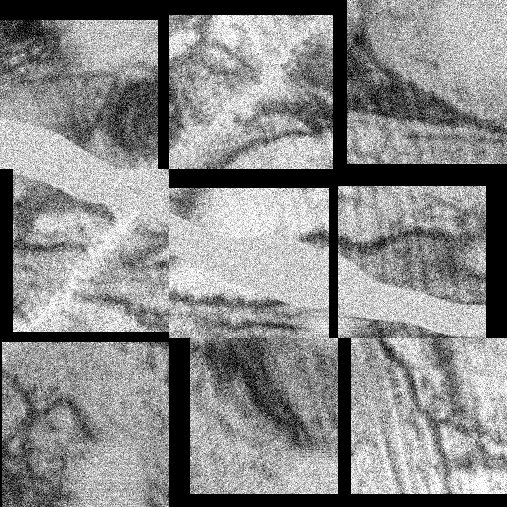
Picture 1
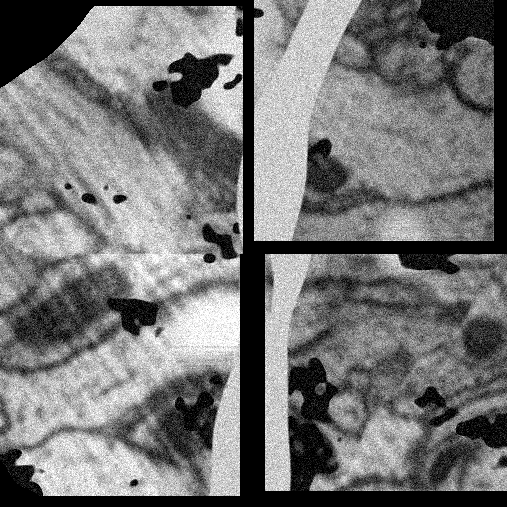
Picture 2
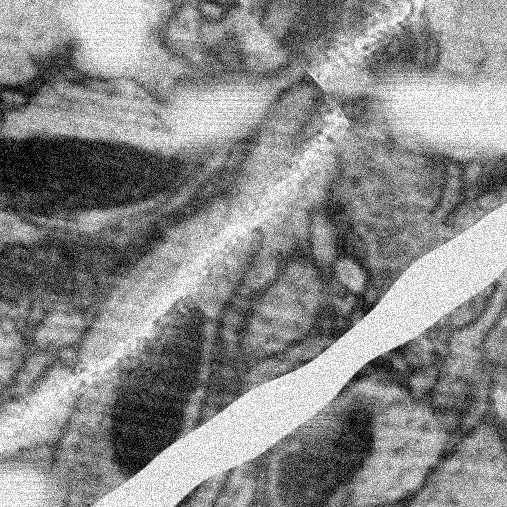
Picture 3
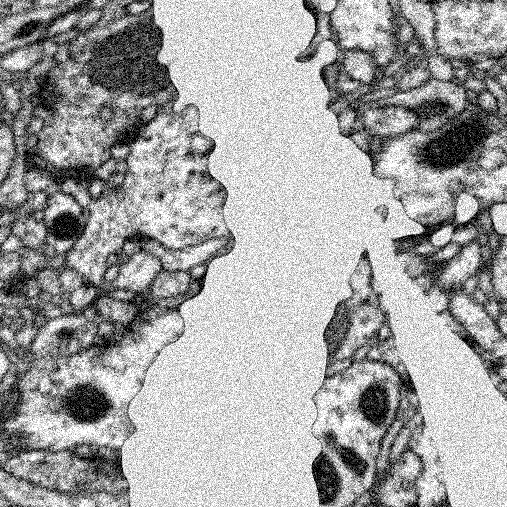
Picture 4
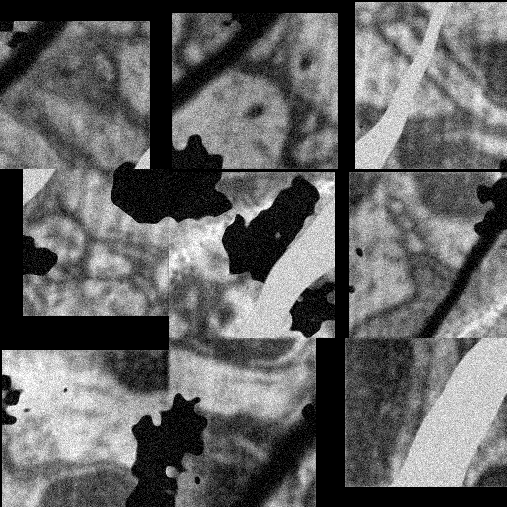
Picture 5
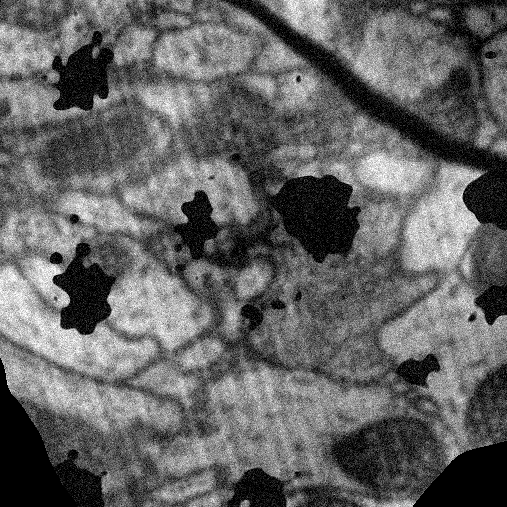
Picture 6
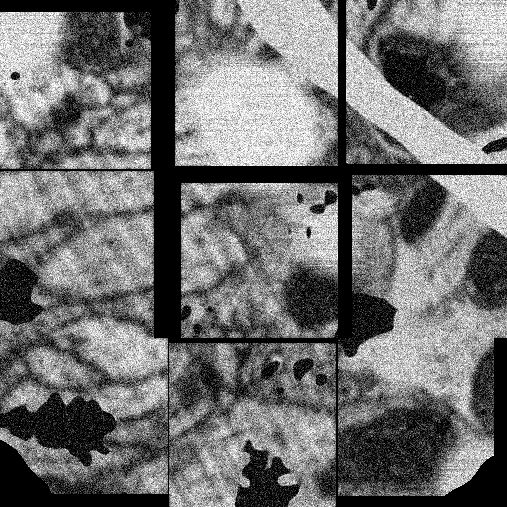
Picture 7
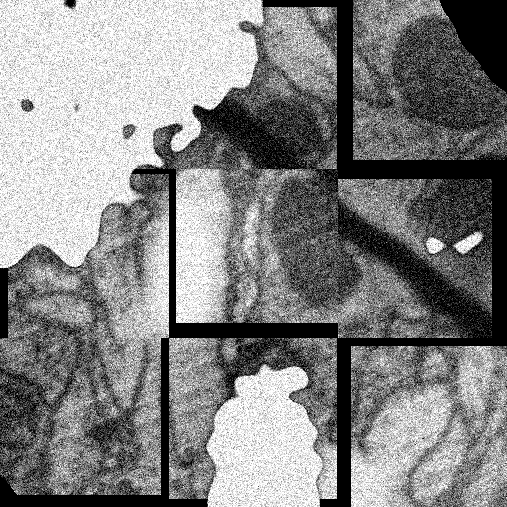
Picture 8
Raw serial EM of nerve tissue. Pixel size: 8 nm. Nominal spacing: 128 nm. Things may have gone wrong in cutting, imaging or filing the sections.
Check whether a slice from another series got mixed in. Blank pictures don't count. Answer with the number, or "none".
4

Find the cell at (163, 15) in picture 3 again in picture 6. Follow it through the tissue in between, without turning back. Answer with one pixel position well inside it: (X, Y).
(483, 22)

